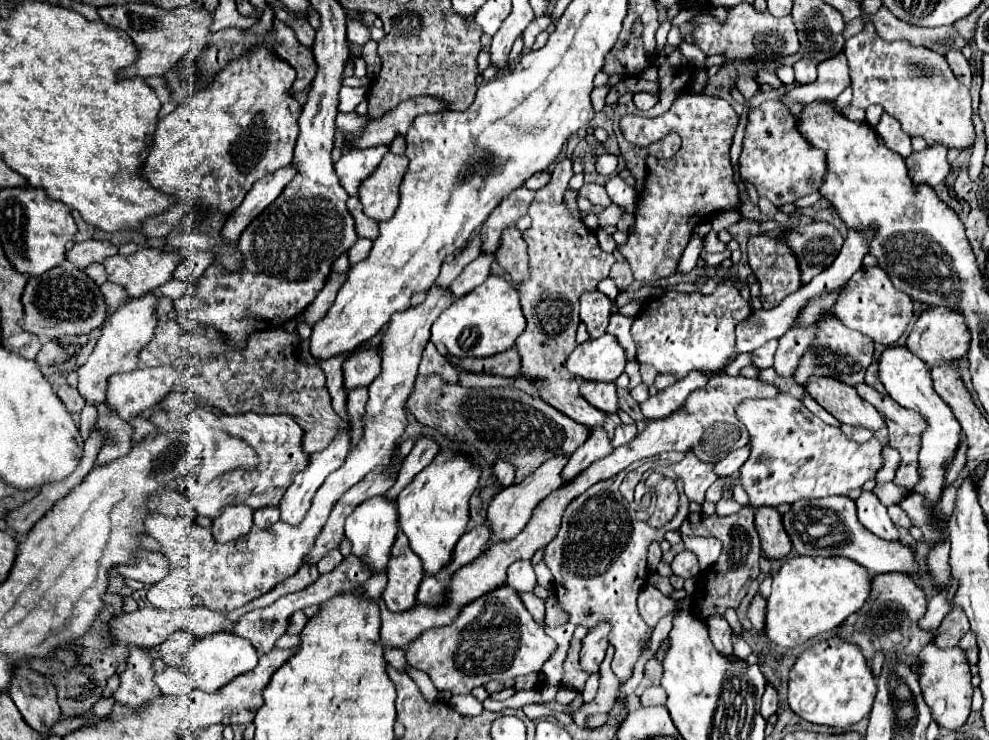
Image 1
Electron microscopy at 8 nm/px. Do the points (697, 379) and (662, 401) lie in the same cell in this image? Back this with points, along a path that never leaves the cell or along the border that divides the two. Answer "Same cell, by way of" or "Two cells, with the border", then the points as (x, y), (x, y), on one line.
Same cell, by way of (680, 393)

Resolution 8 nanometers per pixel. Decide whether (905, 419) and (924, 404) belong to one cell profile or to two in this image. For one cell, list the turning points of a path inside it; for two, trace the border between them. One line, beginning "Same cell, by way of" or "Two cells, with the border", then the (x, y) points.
Two cells, with the border (891, 396), (901, 406), (909, 410), (915, 410), (915, 412), (922, 414), (922, 417), (925, 417), (927, 427), (925, 432), (923, 432), (921, 442)

